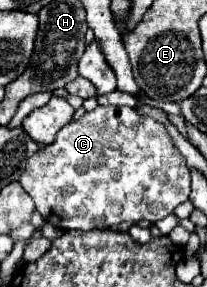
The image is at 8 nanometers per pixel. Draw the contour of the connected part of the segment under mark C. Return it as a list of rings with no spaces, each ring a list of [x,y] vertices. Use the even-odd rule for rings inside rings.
[[[108,105],[96,107],[78,121],[70,121],[62,127],[52,145],[40,147],[36,155],[28,159],[20,185],[34,199],[44,221],[56,229],[116,229],[124,221],[136,223],[144,219],[154,223],[188,201],[190,169],[162,123],[132,107]]]

